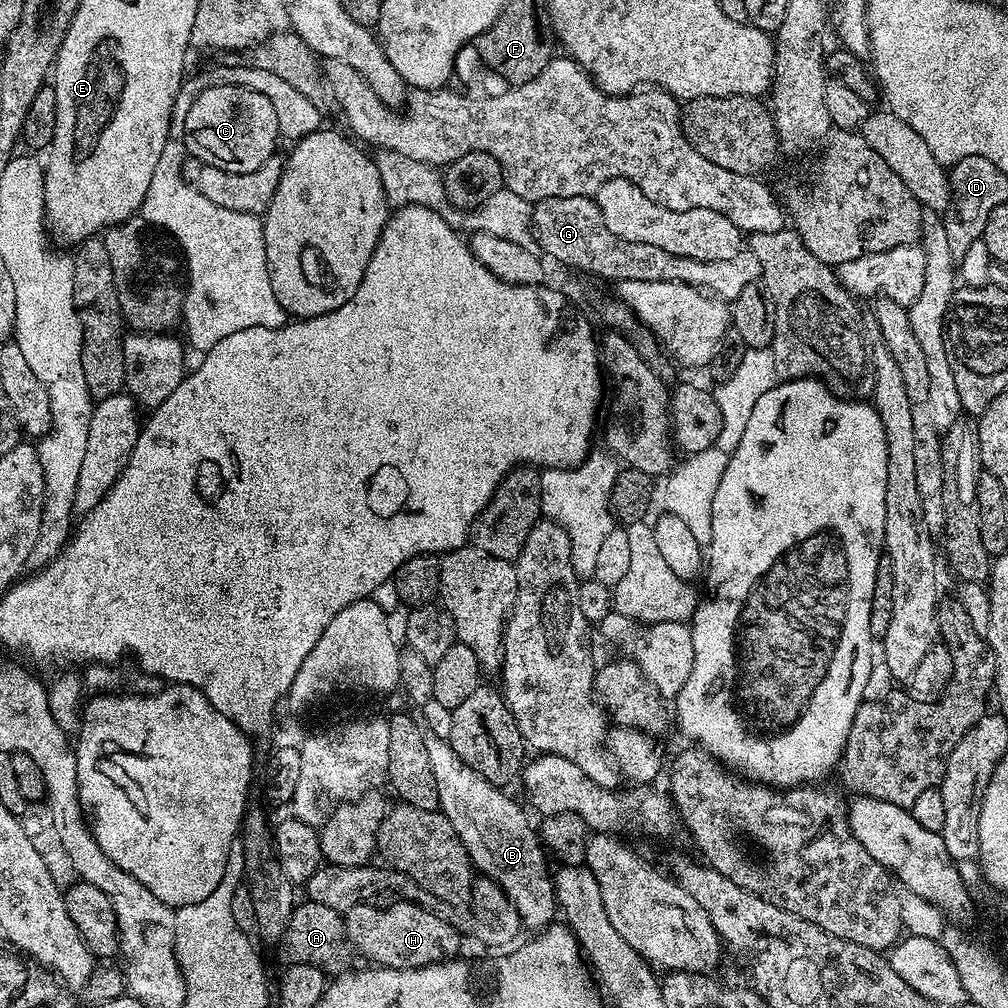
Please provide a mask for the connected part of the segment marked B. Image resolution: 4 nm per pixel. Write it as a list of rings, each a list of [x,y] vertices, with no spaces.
[[[431,734],[426,735],[426,751],[430,757],[430,766],[434,769],[434,782],[438,782],[439,811],[454,826],[458,838],[466,846],[468,857],[473,865],[480,868],[489,879],[496,881],[501,890],[510,898],[510,902],[518,910],[521,925],[525,929],[543,930],[553,923],[558,916],[556,903],[556,885],[553,873],[548,872],[546,849],[540,839],[535,823],[528,821],[528,816],[507,796],[503,787],[490,783],[482,773],[471,768],[460,755],[449,745],[447,740]]]

